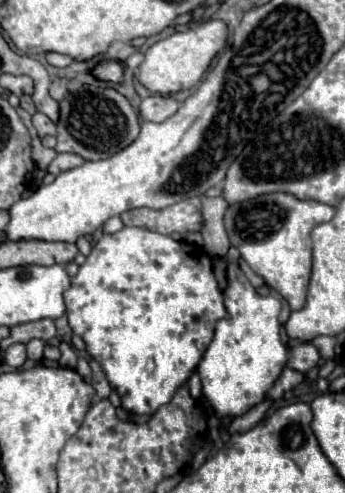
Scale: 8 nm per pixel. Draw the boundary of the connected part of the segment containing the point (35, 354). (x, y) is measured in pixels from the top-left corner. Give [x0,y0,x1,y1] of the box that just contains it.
[26,339,46,361]

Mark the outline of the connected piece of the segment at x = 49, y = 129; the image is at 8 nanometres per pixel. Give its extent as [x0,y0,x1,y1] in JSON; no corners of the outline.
[32,111,56,137]

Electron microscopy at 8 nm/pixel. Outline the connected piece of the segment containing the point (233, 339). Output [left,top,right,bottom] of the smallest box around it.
[198,263,288,417]

